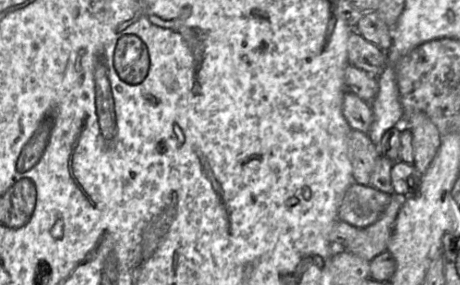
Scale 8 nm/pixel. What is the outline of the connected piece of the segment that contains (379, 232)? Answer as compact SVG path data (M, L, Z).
M391 195L391 200L379 219L372 225L360 229L357 237L344 250L367 261L386 251L396 217L406 197L408 196Z

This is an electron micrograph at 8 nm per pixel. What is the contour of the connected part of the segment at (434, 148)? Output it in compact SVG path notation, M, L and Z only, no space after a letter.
M424 113L413 115L406 125L411 129L413 135L413 165L422 176L441 145L441 135L434 123Z

